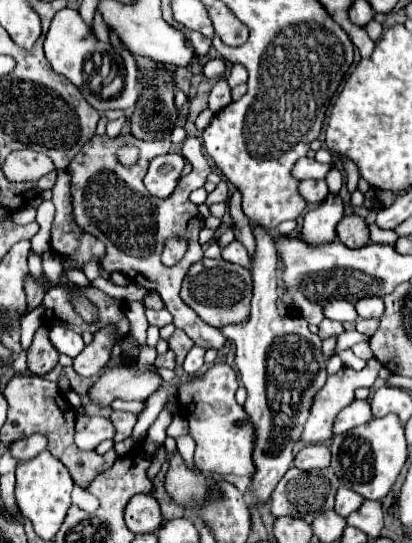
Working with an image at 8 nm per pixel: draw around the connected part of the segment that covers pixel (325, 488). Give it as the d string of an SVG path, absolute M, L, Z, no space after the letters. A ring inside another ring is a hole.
M291 466L271 494L271 512L275 518L291 516L291 518L303 518L307 524L311 524L319 514L323 514L323 510L331 510L335 506L337 488L339 480L335 478L335 472L331 468L299 470Z

